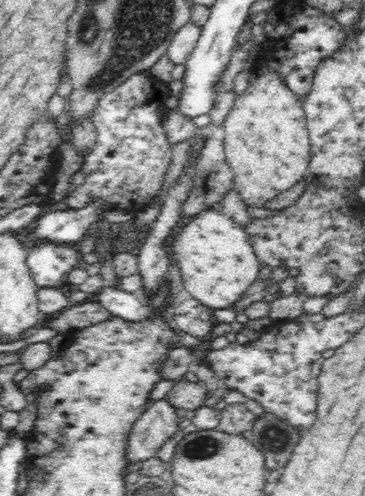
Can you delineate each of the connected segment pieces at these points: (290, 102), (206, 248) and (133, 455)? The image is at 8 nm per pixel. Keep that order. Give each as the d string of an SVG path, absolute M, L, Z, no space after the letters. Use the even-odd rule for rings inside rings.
M248 67L249 86L236 96L222 128L226 161L233 172L233 189L252 207L262 207L305 178L310 139L303 103L272 68Z
M206 208L196 213L188 225L173 233L168 249L171 259L178 263L186 291L213 310L230 308L258 280L260 261L246 229L221 211Z
M161 399L149 404L142 416L134 424L128 436L126 459L128 464L156 456L156 452L169 442L176 433L182 433L182 419L176 415L176 407Z

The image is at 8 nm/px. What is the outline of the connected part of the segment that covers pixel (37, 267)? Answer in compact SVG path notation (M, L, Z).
M42 241L27 250L27 265L39 288L60 288L78 259L79 252L62 242Z

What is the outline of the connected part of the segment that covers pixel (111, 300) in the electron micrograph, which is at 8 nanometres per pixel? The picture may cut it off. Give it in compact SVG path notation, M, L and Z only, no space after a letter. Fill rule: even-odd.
M115 286L102 287L91 299L95 299L112 315L126 320L139 321L153 315L149 305L140 300L136 293L116 289Z

